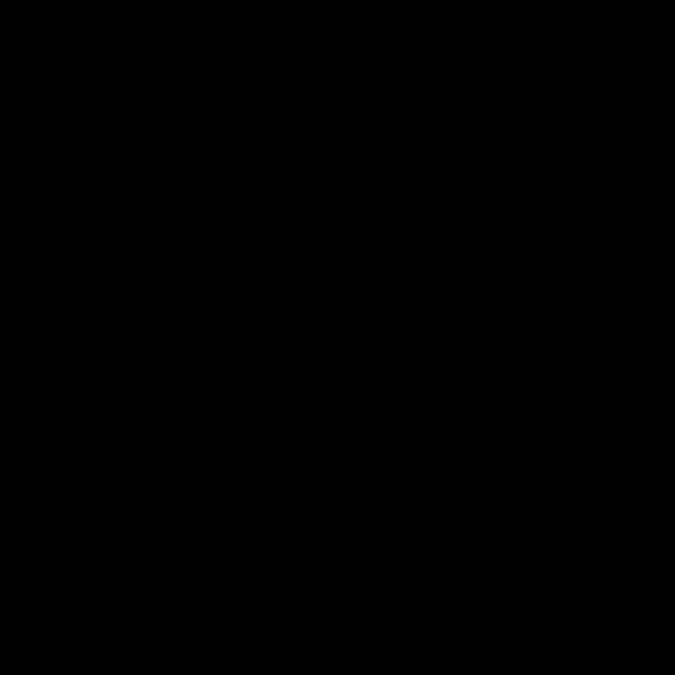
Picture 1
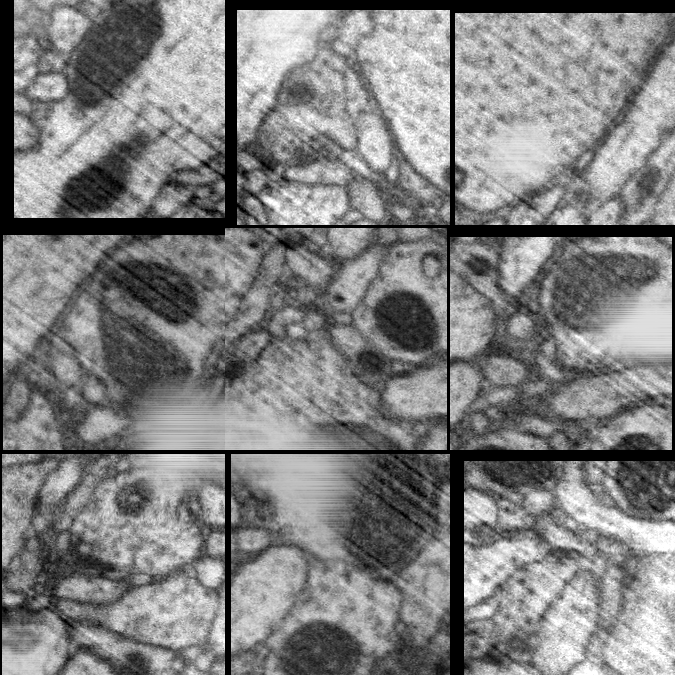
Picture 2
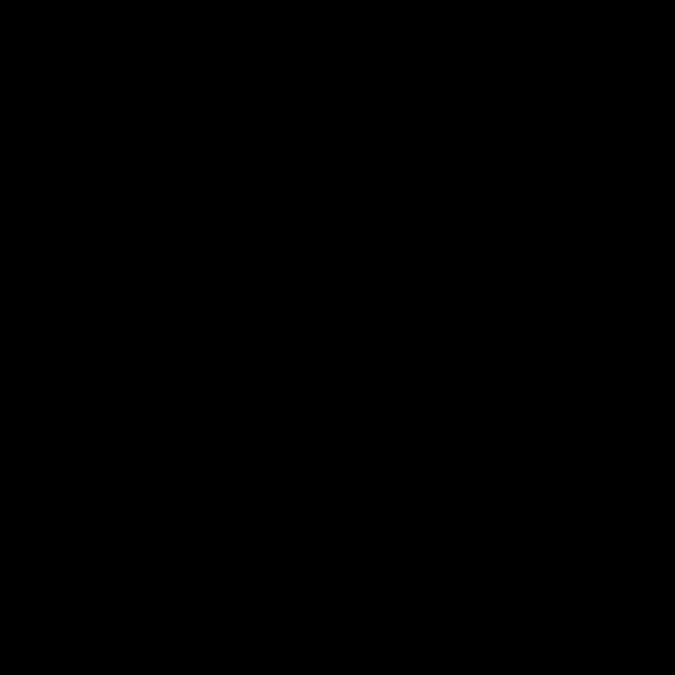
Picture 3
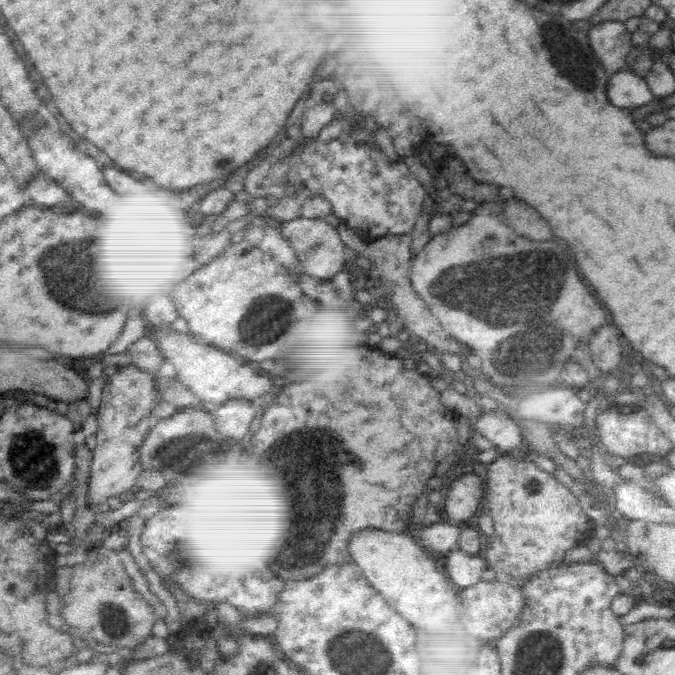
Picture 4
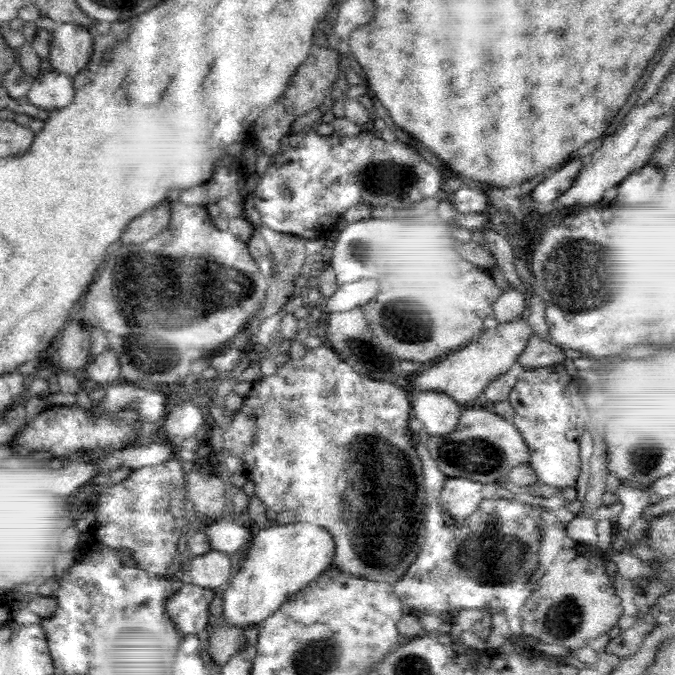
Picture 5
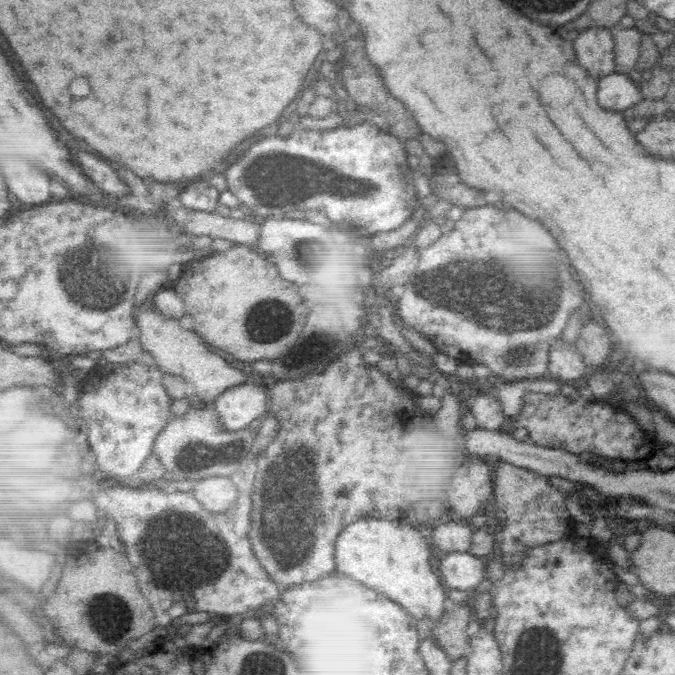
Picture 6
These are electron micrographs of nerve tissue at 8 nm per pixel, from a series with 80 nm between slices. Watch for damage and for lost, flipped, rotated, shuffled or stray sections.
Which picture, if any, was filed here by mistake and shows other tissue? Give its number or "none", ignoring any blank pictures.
none

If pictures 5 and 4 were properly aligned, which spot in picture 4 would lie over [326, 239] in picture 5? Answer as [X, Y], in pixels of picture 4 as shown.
[348, 239]

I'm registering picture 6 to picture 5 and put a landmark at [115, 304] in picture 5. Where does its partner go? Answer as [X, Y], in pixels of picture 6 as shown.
[559, 304]

